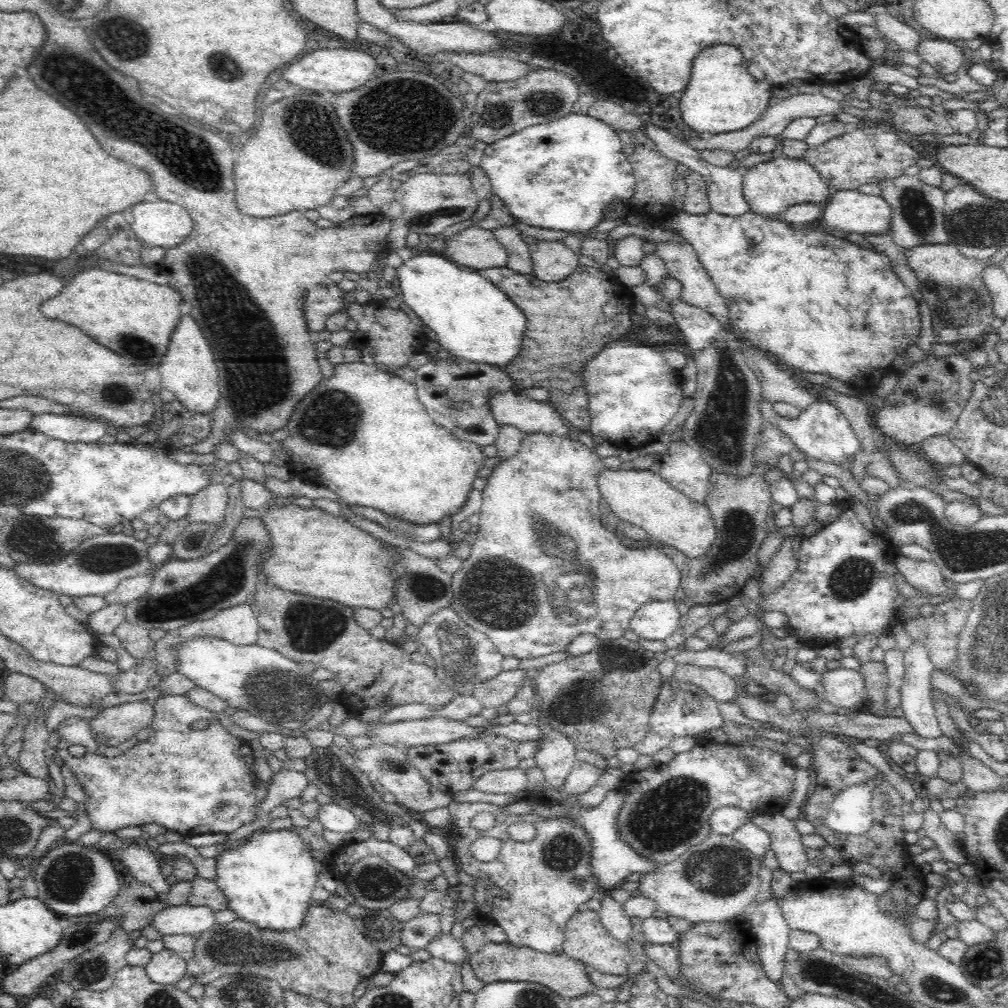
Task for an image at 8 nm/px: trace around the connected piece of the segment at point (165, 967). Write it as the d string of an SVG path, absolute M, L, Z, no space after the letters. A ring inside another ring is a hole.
M170 949L152 953L145 968L150 980L158 984L175 985L179 980L186 978L187 974L187 962Z

